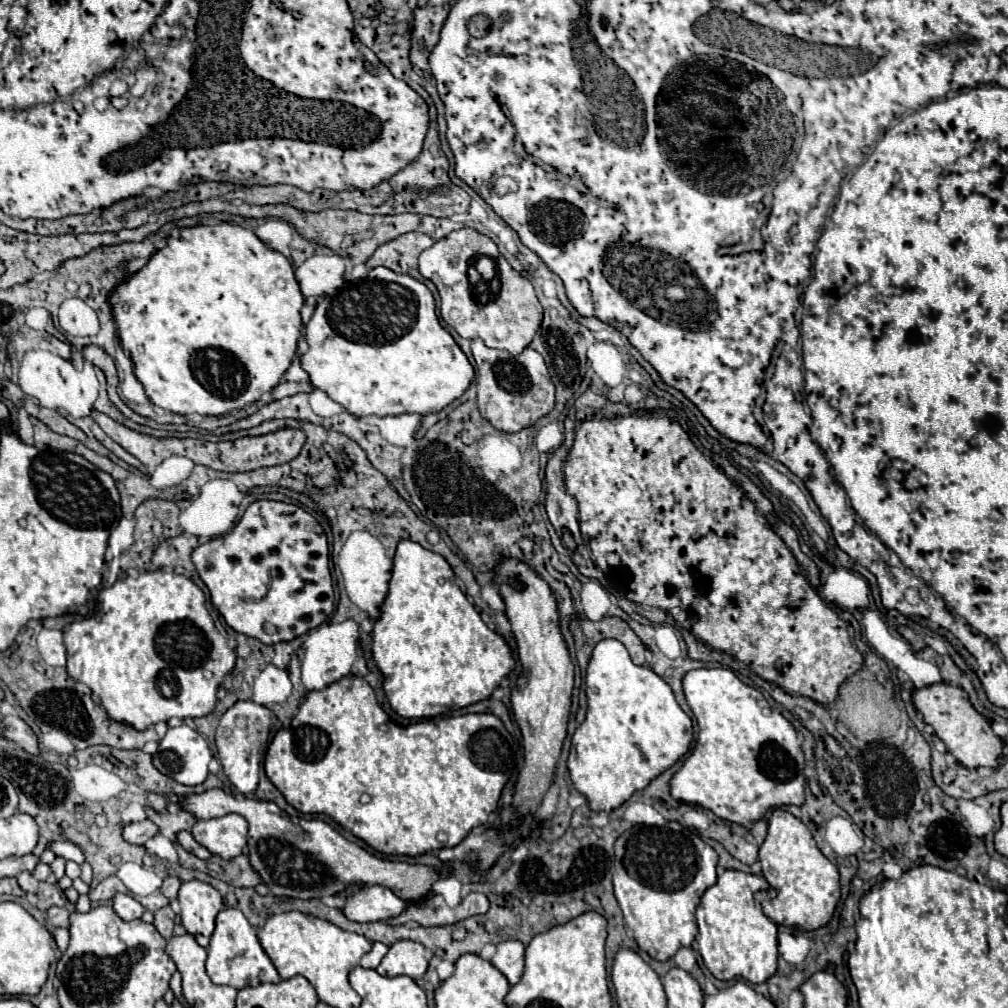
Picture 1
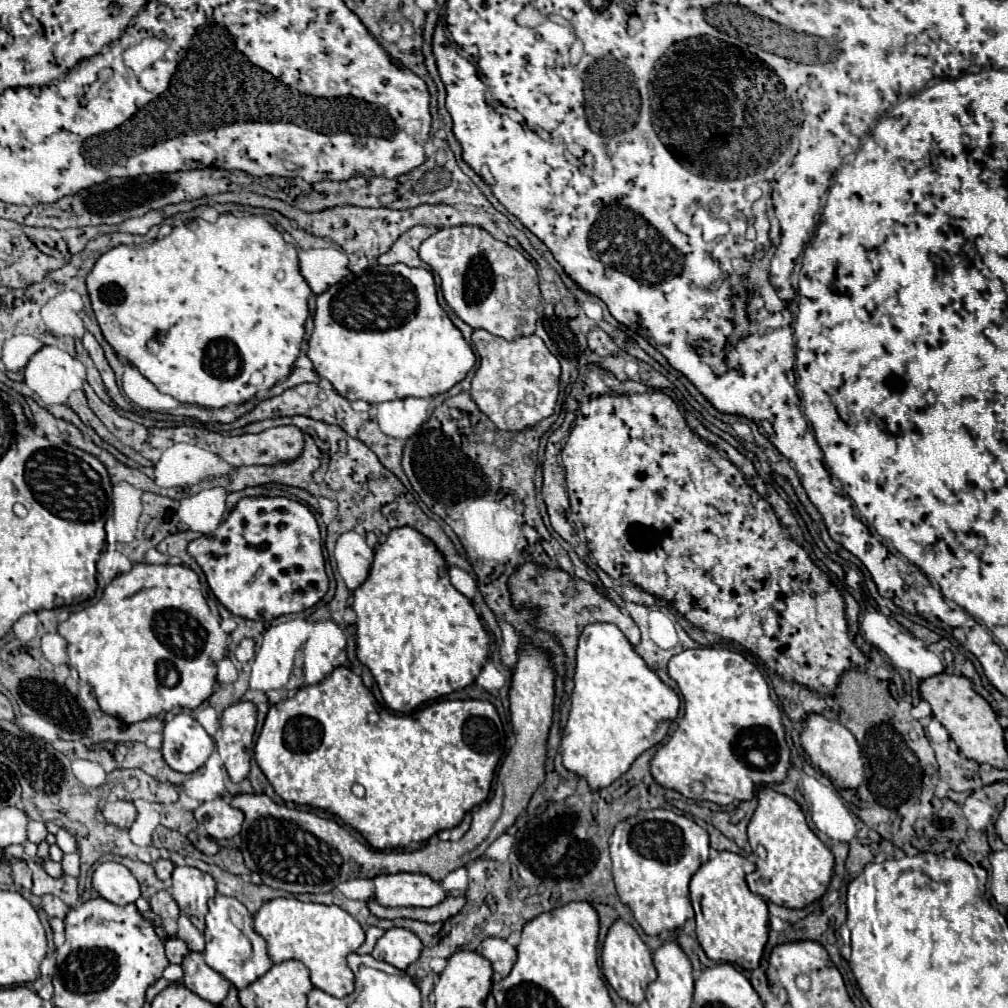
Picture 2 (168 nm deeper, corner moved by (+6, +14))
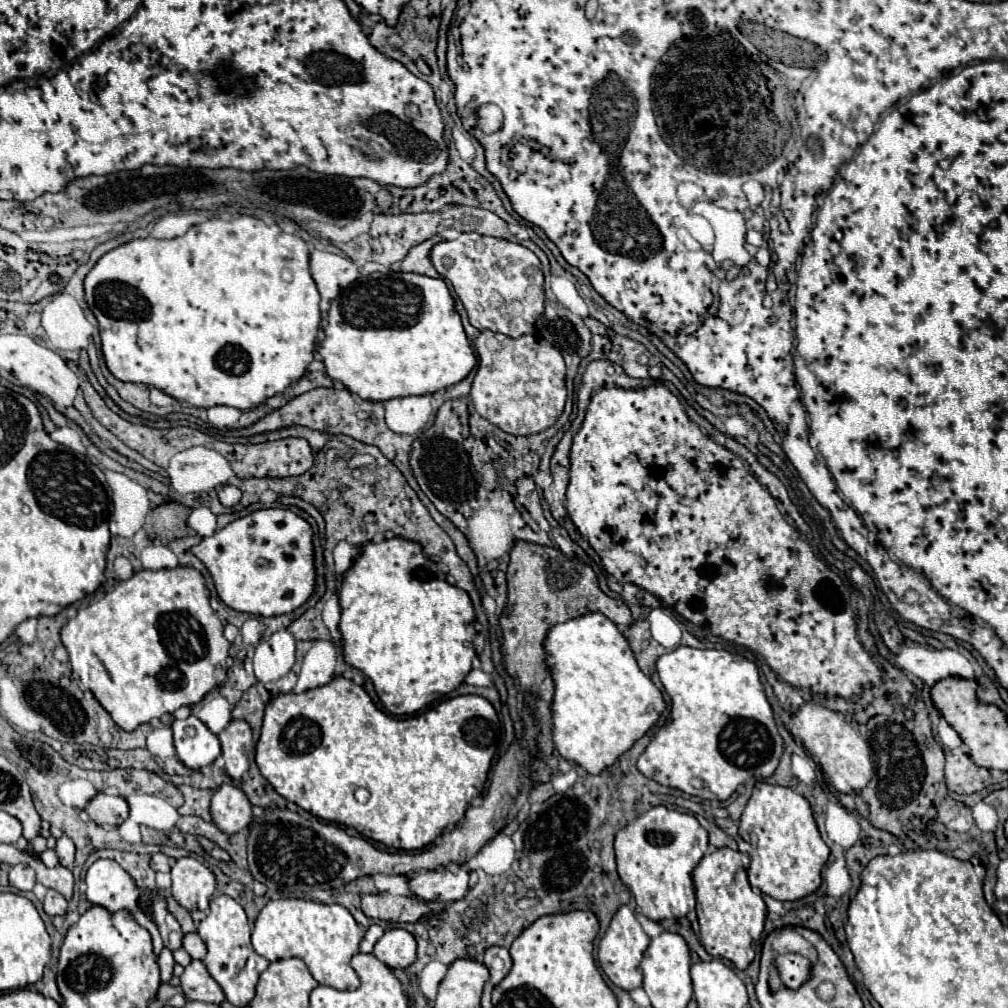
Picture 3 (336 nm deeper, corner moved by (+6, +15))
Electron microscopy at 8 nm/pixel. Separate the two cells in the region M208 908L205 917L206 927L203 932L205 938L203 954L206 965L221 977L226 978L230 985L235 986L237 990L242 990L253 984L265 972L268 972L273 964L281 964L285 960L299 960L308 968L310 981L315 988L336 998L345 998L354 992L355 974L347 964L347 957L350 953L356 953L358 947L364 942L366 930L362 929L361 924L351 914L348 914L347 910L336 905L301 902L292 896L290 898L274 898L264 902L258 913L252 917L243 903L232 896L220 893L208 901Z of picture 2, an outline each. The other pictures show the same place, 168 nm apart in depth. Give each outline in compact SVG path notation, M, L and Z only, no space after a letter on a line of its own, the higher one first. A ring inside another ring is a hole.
M217 893L211 901L208 901L208 908L203 932L205 938L203 954L206 965L226 978L231 986L242 990L272 968L266 942L254 931L253 917L236 898Z
M293 896L274 898L264 902L253 916L253 927L264 938L272 964L299 960L308 968L315 988L336 998L345 998L354 992L355 974L347 964L347 957L356 953L364 942L366 930L347 910L336 905L301 902Z

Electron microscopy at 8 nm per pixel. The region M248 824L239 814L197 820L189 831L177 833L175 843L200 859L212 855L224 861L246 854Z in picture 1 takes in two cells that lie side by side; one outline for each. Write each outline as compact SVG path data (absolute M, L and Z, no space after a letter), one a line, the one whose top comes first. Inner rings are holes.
M229 813L208 820L197 820L189 831L206 851L228 861L246 854L248 829L246 819L239 814Z
M182 830L181 832L178 832L175 843L177 843L181 848L184 848L184 850L194 854L194 856L197 856L197 858L208 859L212 857L212 853L206 851L206 848L194 840L190 831Z

